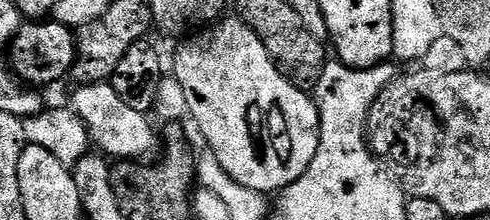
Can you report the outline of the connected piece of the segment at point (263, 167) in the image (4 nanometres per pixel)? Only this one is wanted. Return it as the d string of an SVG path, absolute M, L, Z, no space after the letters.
M239 17L232 18L229 22L224 21L225 20L217 21L215 24L209 25L203 32L193 33L191 37L187 39L189 42L176 54L176 70L174 70L174 76L181 82L182 87L185 88L191 121L196 121L196 126L200 129L201 136L208 141L205 142L207 149L214 152L219 163L222 164L222 168L224 168L238 184L247 189L256 190L259 194L272 196L284 190L290 184L294 184L294 180L301 178L306 172L306 168L310 168L310 164L318 152L318 144L320 143L320 112L317 103L313 101L305 91L297 88L290 79L285 78L284 73L276 67L276 61L266 52L262 40L246 23Z

